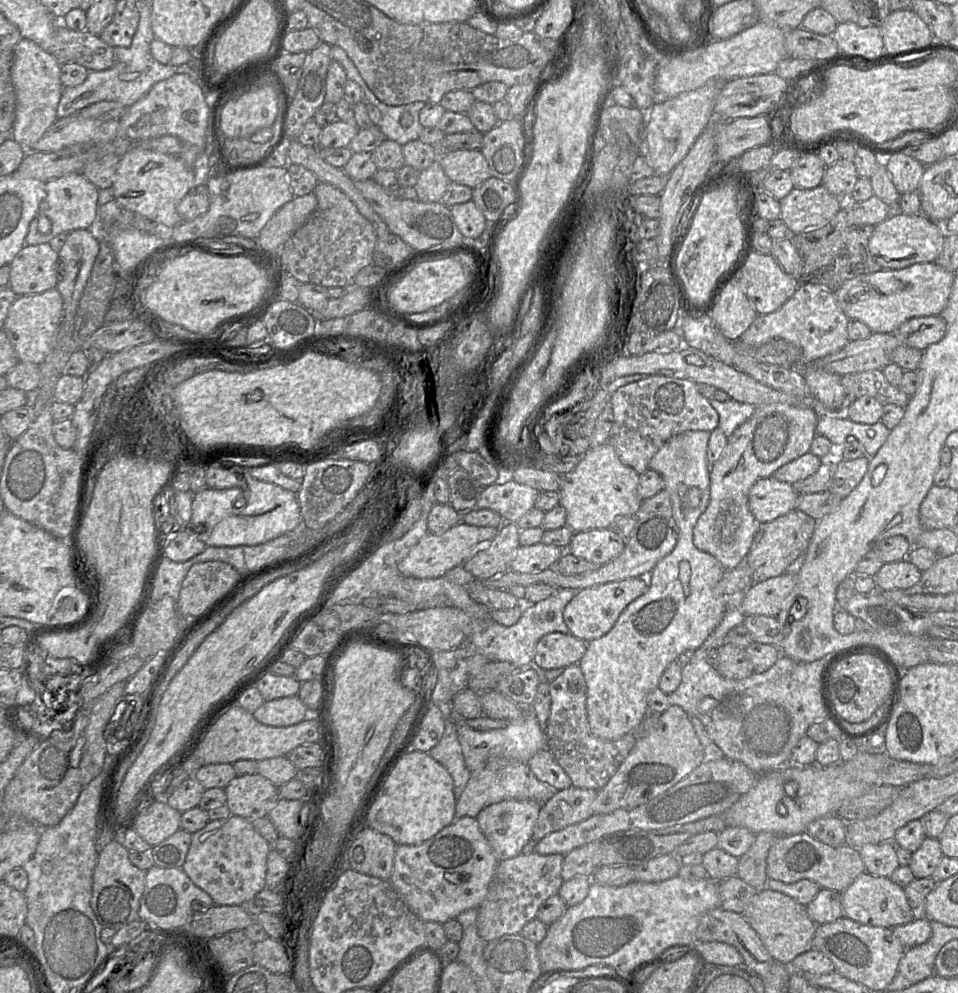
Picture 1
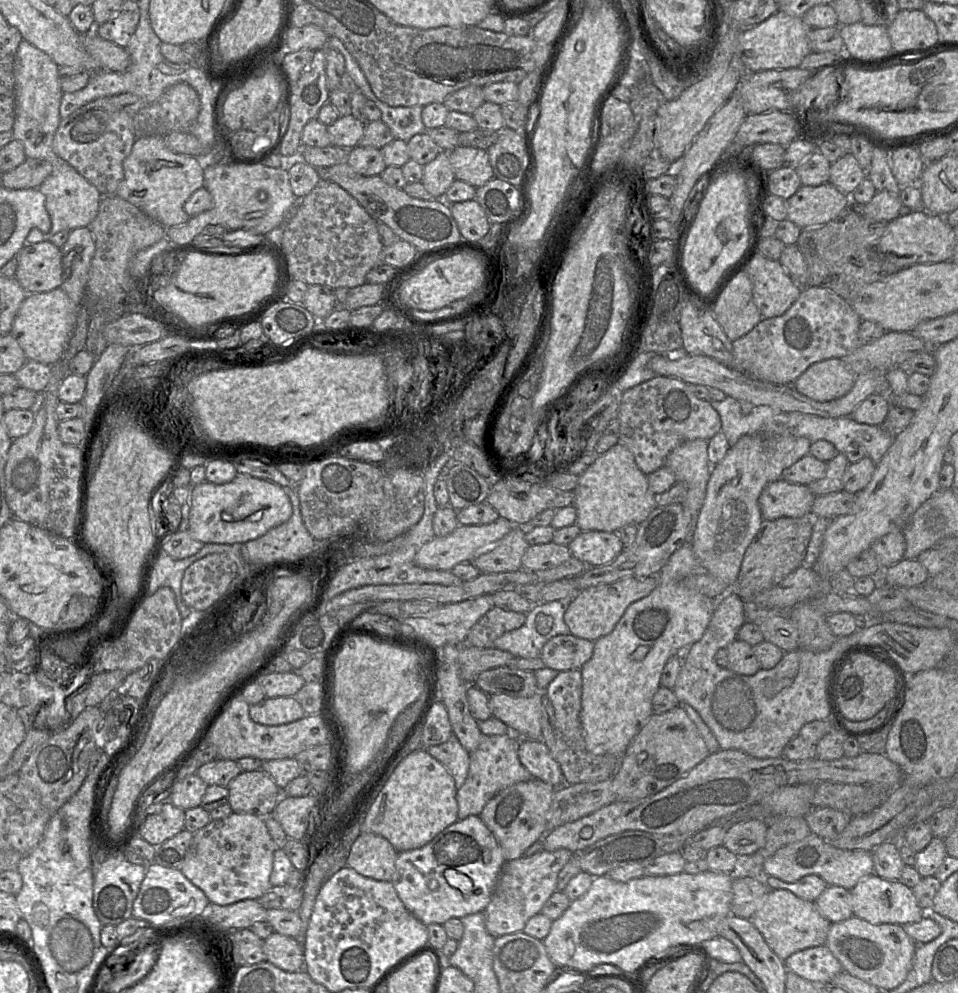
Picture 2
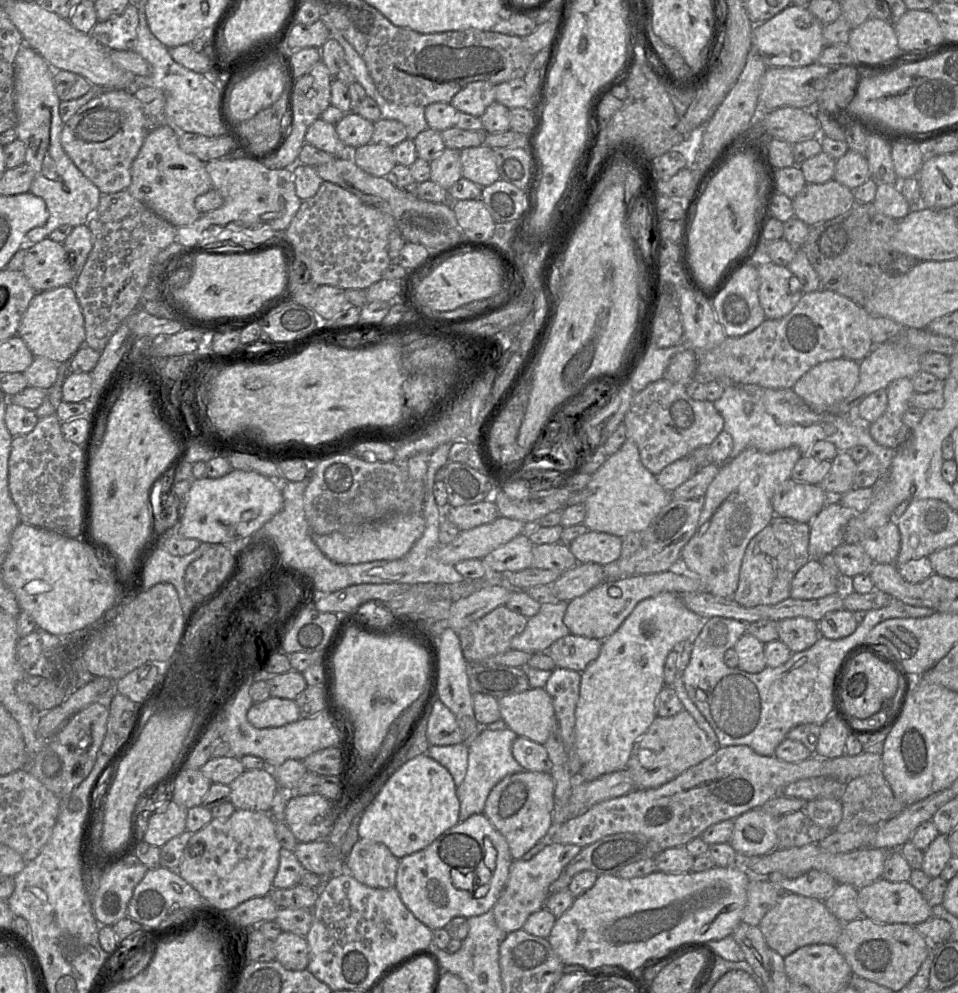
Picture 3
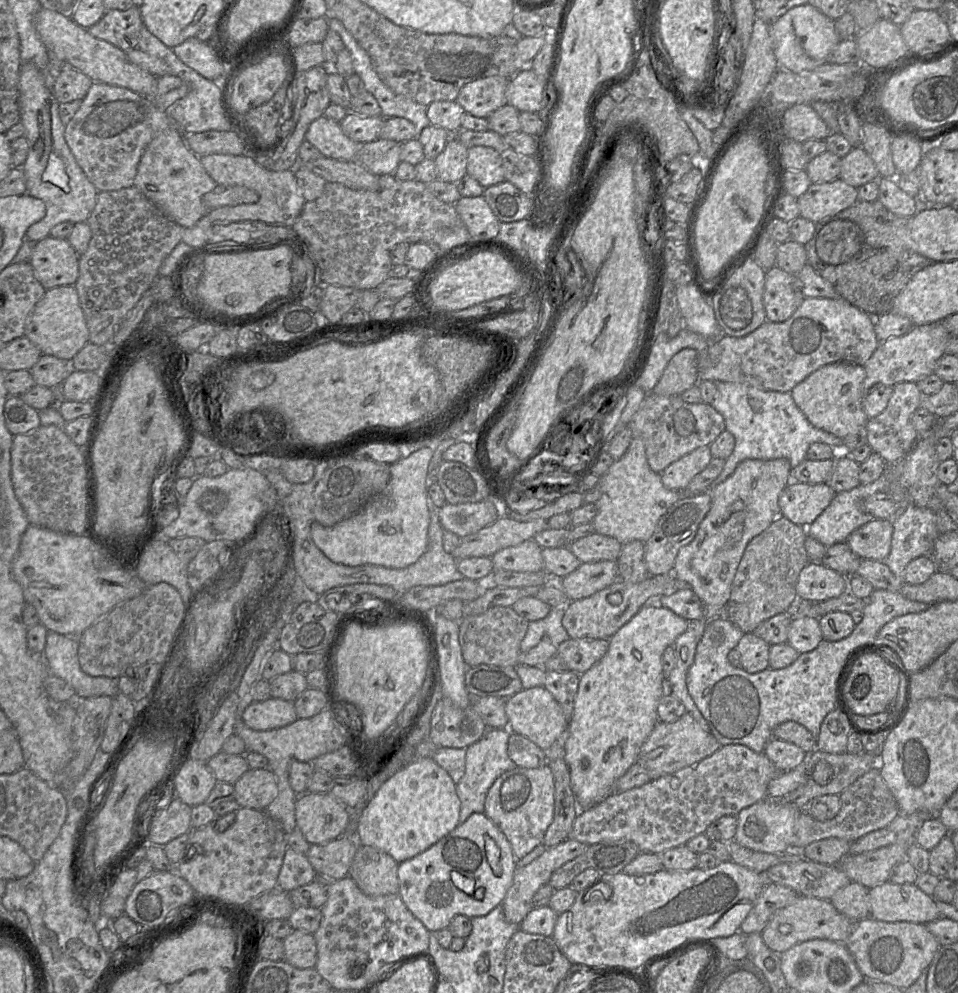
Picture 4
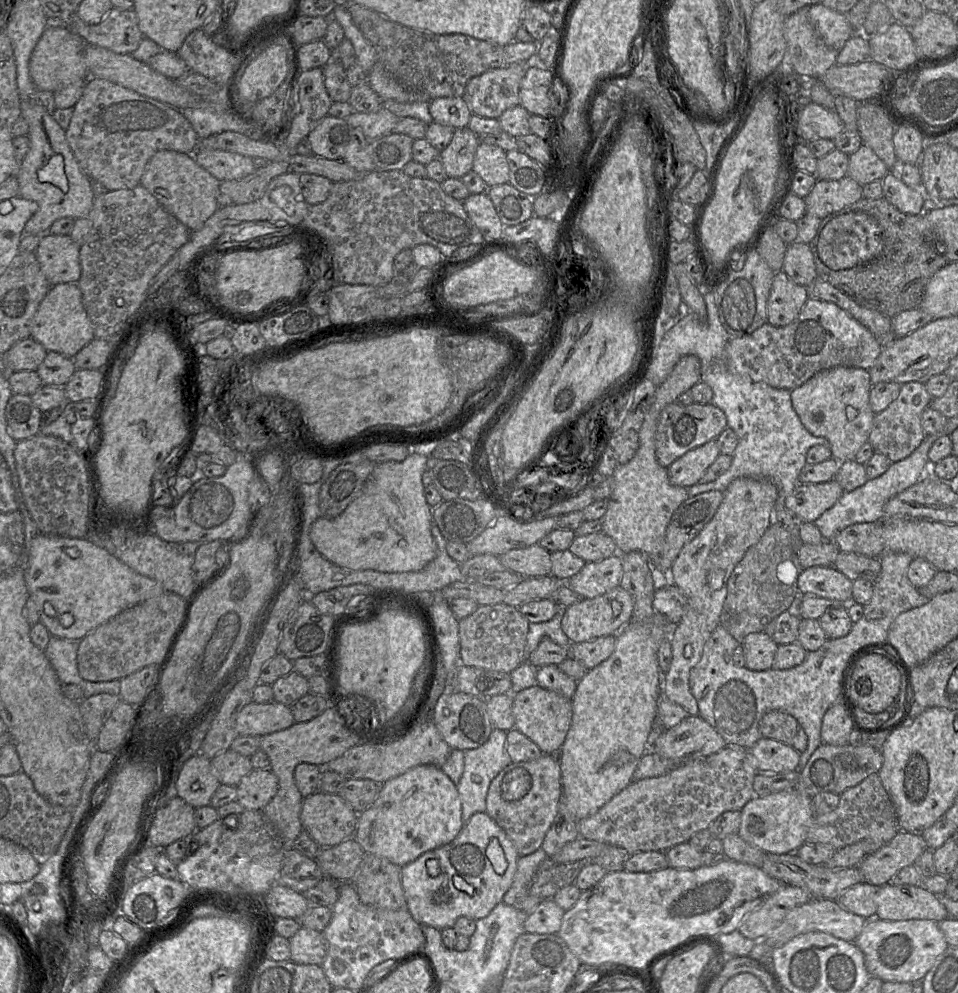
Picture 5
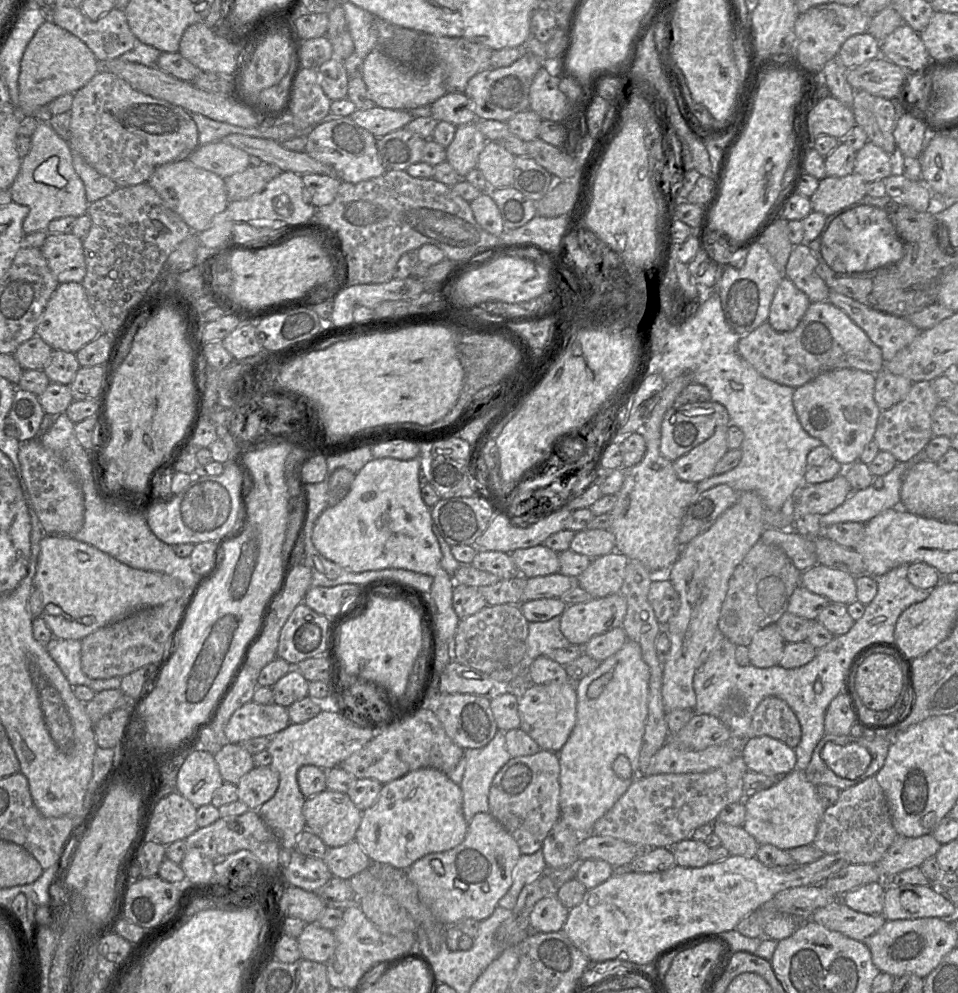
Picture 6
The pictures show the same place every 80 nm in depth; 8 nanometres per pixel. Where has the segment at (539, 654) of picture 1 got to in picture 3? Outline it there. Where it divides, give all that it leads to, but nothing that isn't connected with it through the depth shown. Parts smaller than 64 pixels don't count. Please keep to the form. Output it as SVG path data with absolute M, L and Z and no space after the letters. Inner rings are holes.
M569 634L551 644L543 653L554 661L556 667L582 672L600 654L602 641L596 638L587 638Z

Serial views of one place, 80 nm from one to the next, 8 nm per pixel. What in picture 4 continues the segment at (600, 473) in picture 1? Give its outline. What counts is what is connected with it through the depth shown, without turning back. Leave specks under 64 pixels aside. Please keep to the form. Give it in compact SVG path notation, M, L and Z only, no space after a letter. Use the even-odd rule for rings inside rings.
M640 437L632 439L624 455L600 476L598 484L601 497L595 502L597 514L590 523L596 533L614 537L621 544L632 540L647 541L654 533L659 519L684 495L683 492L667 489L662 483L661 473L650 468L645 445Z

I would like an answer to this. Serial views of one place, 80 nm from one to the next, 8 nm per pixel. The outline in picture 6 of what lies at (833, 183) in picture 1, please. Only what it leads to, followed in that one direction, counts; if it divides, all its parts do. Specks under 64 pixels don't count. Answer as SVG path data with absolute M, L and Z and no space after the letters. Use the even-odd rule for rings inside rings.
M867 142L857 153L854 173L867 183L885 180L893 175L893 157L872 142Z

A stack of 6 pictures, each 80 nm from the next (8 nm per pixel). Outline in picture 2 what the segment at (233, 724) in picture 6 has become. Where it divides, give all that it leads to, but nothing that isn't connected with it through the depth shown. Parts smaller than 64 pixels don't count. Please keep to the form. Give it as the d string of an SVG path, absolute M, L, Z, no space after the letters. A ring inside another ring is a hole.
M294 696L265 698L250 706L249 715L254 722L266 726L288 724L306 716Z

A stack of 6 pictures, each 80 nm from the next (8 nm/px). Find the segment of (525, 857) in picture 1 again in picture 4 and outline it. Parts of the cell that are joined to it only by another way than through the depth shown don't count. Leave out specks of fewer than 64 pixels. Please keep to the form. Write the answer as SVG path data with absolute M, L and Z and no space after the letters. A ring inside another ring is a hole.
M566 839L553 847L546 848L545 852L530 864L524 867L516 867L512 885L501 903L505 919L510 923L520 925L532 909L532 899L538 889L548 884L555 870L584 853L588 846L577 840Z

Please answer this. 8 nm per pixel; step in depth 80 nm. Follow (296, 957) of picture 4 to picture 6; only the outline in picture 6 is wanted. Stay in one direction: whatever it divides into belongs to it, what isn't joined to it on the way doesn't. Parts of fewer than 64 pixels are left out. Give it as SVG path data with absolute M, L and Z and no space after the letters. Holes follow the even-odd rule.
M308 923L297 938L302 959L326 963L334 954L336 939L333 931L317 923Z

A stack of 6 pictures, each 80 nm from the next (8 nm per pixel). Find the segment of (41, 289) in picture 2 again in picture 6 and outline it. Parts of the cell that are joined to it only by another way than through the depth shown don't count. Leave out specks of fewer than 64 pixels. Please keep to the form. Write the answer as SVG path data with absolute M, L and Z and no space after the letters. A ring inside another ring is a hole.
M48 233L40 249L59 283L82 283L86 275L83 239L73 233Z

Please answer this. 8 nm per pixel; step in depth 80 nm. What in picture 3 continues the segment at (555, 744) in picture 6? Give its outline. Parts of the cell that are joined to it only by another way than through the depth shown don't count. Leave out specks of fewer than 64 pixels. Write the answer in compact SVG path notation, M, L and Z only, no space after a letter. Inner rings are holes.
M530 688L498 699L501 719L517 736L544 745L557 725L551 697L544 688Z

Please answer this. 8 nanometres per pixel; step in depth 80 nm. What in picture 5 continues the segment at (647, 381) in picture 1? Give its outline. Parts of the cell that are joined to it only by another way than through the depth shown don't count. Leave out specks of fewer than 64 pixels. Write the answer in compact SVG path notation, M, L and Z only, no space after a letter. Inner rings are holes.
M693 402L690 405L670 403L661 411L655 433L655 455L658 463L668 468L691 449L716 439L727 427L725 413L717 406Z

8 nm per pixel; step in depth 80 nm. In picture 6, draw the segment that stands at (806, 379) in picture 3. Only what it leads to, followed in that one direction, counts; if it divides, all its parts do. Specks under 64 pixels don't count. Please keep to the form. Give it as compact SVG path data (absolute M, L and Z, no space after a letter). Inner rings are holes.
M836 369L825 371L794 390L793 405L801 426L810 436L820 440L830 450L832 458L844 467L857 462L865 447L874 440L881 413L874 399L875 384L876 374L854 369Z

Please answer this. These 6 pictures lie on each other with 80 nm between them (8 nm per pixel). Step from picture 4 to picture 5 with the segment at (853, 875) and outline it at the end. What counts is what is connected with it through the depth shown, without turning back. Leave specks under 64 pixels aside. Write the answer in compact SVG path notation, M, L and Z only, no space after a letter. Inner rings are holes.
M899 831L887 844L868 854L855 866L863 882L881 887L902 868L913 865L917 857L927 850L920 833Z

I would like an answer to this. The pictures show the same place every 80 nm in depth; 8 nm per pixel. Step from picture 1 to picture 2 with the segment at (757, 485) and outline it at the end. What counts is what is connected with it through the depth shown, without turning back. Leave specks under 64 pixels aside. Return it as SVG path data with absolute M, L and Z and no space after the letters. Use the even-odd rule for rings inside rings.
M779 479L763 489L758 502L763 519L775 520L780 517L811 516L815 498L807 485Z

